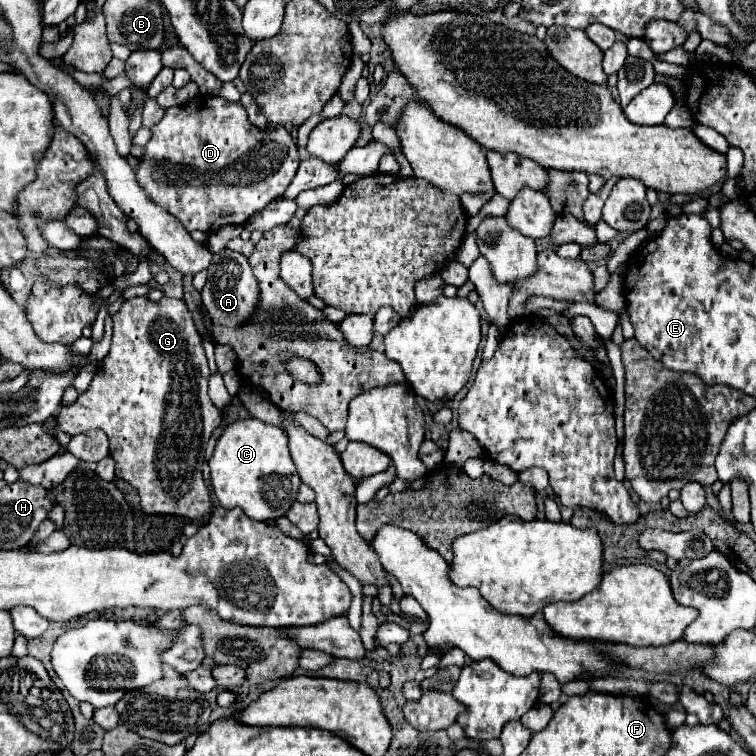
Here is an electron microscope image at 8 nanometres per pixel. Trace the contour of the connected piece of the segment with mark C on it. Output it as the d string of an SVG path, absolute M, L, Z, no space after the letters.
M258 419L234 421L220 435L208 465L214 495L226 509L240 507L256 521L272 521L286 515L296 501L300 477L288 453L288 435L278 425L268 425Z

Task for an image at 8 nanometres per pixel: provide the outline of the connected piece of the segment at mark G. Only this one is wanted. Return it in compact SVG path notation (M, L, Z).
M136 297L124 301L120 311L112 315L112 321L112 347L102 359L100 371L72 405L64 405L60 409L56 415L56 431L78 435L100 427L110 441L110 455L116 461L116 477L128 481L138 491L144 513L182 515L192 521L202 521L212 509L208 489L202 479L204 449L212 431L220 425L220 411L208 397L210 371L192 313L182 299L164 297L162 301L150 301L148 297Z

